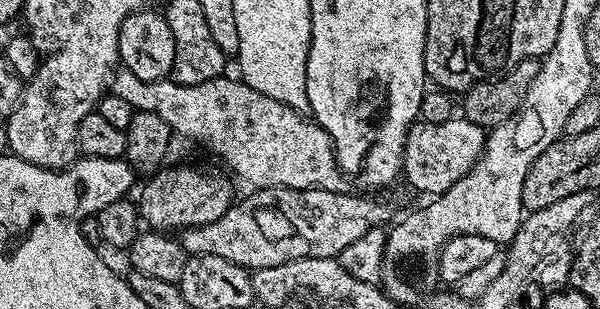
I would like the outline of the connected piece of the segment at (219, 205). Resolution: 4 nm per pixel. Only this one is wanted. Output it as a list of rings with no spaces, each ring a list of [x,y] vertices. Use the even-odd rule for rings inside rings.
[[[163,167],[136,197],[139,218],[154,231],[183,231],[220,219],[236,200],[235,182],[225,172],[205,173],[202,169],[170,169]],[[230,181],[231,182],[230,182]],[[176,229],[176,230],[174,230]]]

